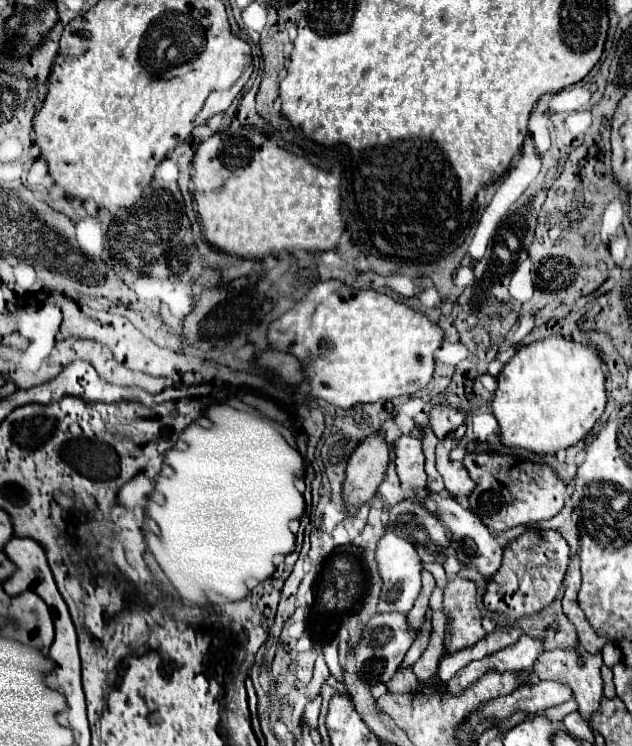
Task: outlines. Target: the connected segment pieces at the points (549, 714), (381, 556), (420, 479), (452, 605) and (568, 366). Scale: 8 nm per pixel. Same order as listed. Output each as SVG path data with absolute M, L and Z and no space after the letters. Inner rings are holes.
M572 698L571 700L565 702L562 705L546 709L540 714L544 715L551 721L562 721L567 714L577 710L578 705L576 701Z
M386 532L376 548L376 562L378 562L378 574L382 580L382 590L380 590L380 600L378 600L378 612L400 612L406 614L420 592L420 556L416 554L414 546L406 542L404 538L396 536L394 532Z
M402 436L394 442L394 464L396 474L400 478L402 492L406 496L414 496L426 488L426 474L424 474L424 454L422 442L412 436Z
M450 578L444 590L446 616L454 620L454 636L448 650L462 650L474 646L484 638L482 614L476 608L476 586L470 580Z
M546 338L542 342L528 344L520 348L504 370L498 374L498 388L490 402L492 414L498 420L498 436L506 448L524 448L538 456L556 454L562 448L570 448L580 442L602 416L606 406L604 394L604 372L598 352L590 346L578 342L568 342L564 338Z

